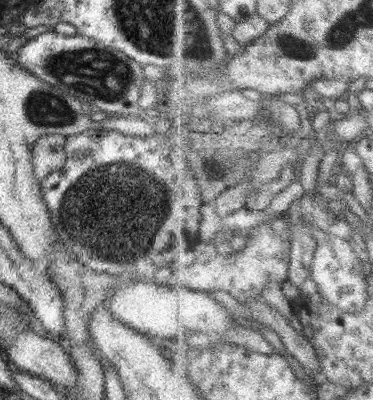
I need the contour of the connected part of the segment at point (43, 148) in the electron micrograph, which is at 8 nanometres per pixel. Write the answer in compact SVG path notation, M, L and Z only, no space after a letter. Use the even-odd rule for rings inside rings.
M43 134L32 145L32 170L38 184L46 180L48 174L56 172L68 158L66 136L64 134Z

